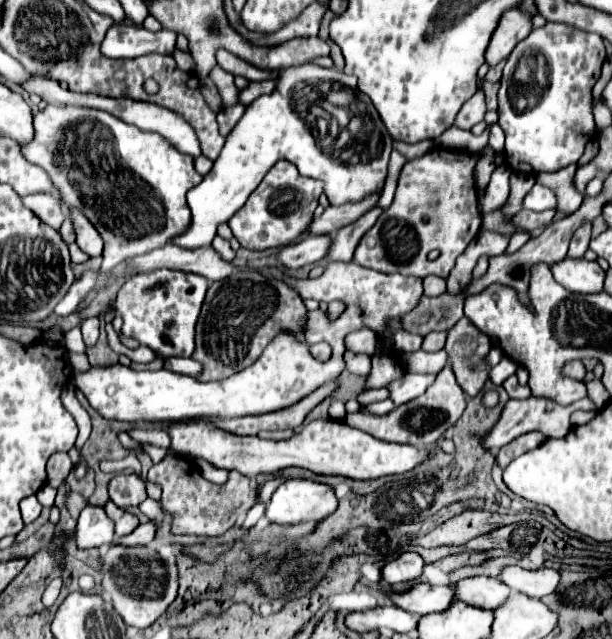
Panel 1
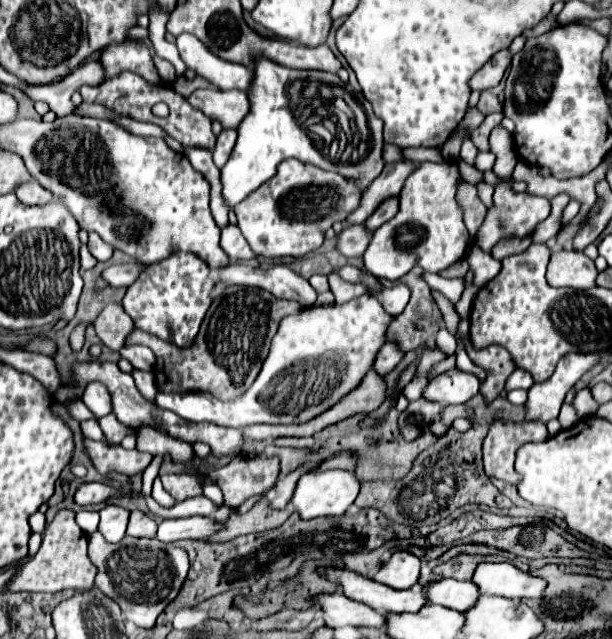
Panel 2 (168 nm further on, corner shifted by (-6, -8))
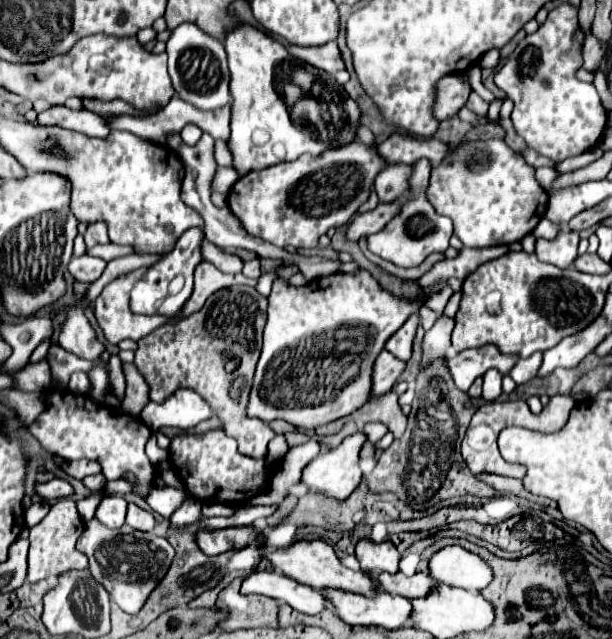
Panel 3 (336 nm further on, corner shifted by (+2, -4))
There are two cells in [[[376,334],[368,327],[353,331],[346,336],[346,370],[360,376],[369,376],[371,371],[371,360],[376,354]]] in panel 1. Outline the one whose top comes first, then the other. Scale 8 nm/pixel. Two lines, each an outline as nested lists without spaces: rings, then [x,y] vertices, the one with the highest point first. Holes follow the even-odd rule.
[[[366,327],[349,333],[344,344],[346,345],[346,350],[354,351],[355,353],[366,353],[366,355],[370,355],[375,359],[376,337],[378,337],[378,334]]]
[[[346,350],[344,354],[346,362],[346,370],[360,376],[369,376],[371,371],[371,360],[374,358],[366,353],[355,353],[354,351]]]

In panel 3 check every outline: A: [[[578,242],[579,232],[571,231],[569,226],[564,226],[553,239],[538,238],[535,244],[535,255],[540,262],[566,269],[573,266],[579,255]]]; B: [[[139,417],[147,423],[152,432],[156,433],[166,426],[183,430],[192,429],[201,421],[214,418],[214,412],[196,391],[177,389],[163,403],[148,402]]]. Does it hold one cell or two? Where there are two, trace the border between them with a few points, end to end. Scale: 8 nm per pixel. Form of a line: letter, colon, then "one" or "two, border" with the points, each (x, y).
A: one
B: one

